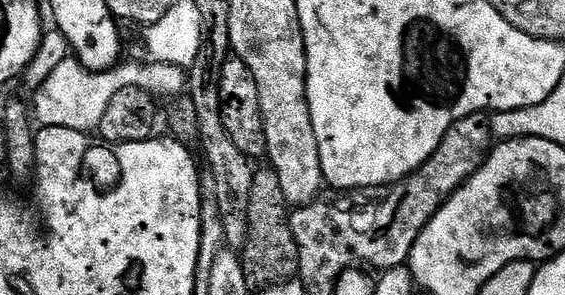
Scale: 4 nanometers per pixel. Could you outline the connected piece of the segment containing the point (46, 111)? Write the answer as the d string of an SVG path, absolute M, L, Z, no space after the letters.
M69 58L59 63L55 67L54 72L46 78L46 82L42 83L40 88L35 89L36 108L34 104L34 116L37 121L41 120L44 128L48 127L69 127L79 132L91 133L93 130L99 129L102 118L106 118L106 110L110 107L110 102L114 99L114 94L118 94L118 90L123 88L135 88L139 86L142 90L151 92L157 98L165 98L164 96L180 96L185 95L186 89L190 84L190 76L185 69L174 66L173 64L161 64L159 62L151 62L152 64L124 64L117 63L115 68L107 70L93 70L87 68L85 64L81 64L79 59Z

